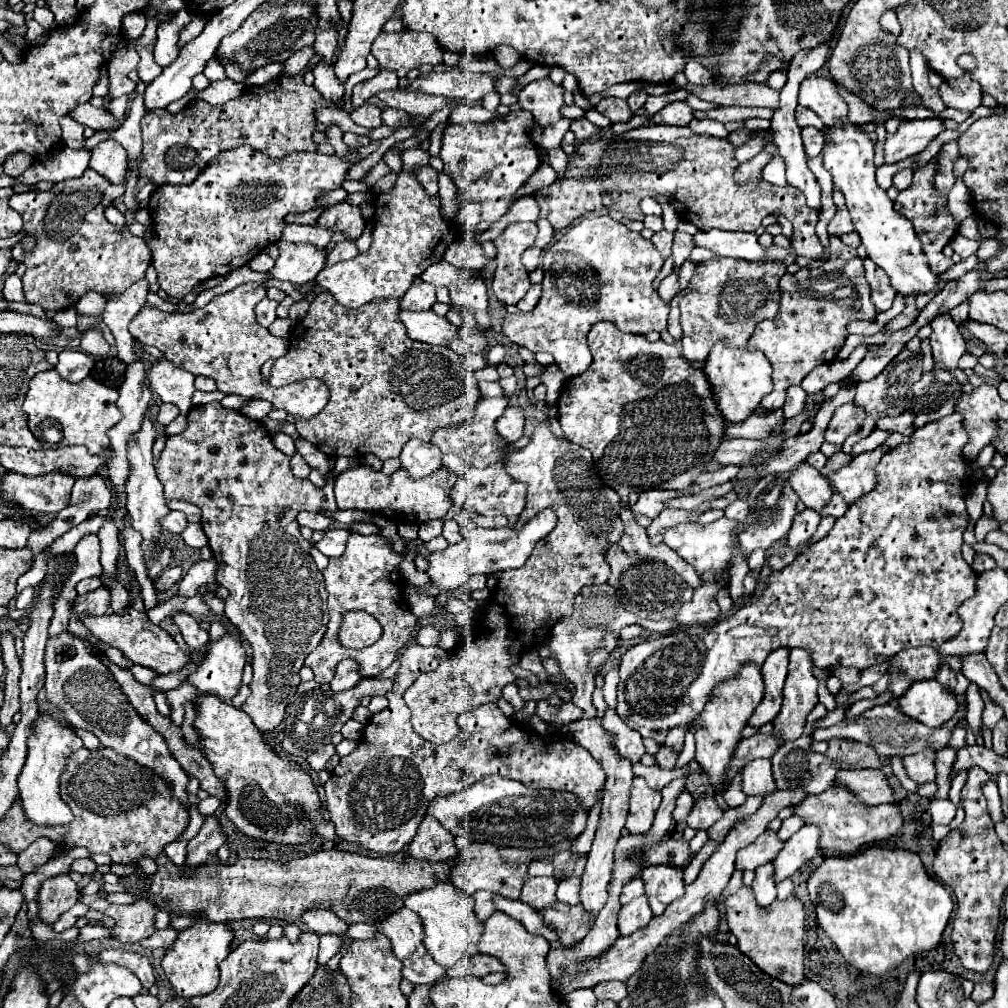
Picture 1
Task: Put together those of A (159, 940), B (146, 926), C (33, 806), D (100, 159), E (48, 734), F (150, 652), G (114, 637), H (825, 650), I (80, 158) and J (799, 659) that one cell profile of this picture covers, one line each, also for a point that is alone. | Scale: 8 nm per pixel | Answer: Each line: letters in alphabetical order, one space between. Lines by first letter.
A
B
C E
D
F G
H
I
J

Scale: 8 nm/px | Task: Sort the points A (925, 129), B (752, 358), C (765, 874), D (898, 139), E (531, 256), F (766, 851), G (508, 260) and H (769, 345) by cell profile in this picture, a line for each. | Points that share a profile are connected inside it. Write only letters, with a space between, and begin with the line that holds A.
A D
B
C
E
F
G
H

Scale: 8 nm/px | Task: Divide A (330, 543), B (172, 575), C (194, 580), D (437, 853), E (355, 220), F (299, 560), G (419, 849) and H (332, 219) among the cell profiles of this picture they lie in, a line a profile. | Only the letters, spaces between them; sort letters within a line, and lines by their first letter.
A
B
C
D G
E H
F

